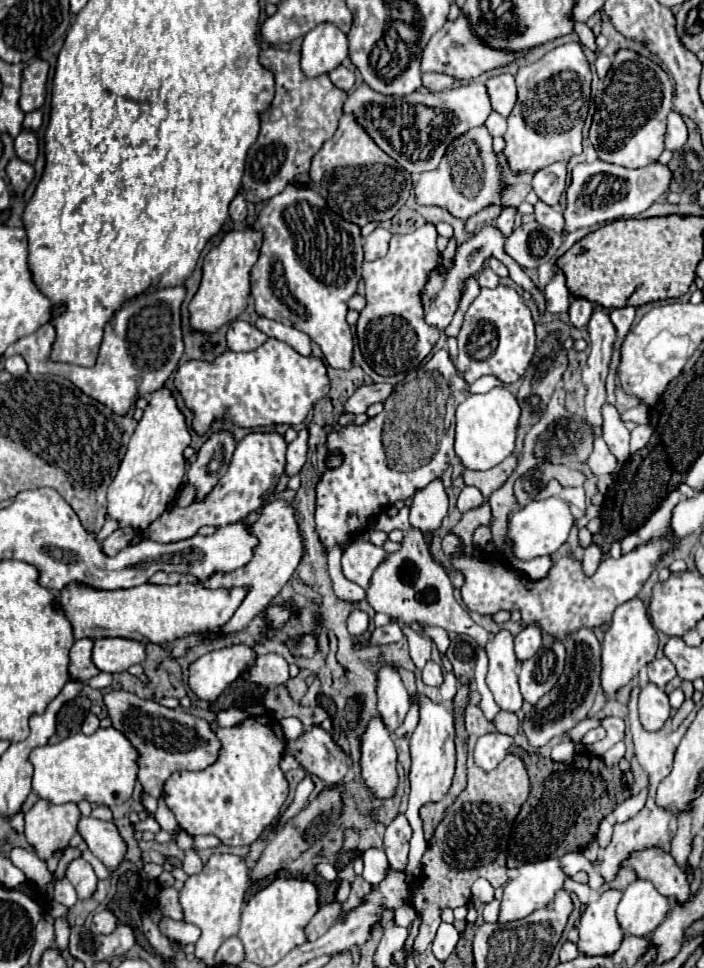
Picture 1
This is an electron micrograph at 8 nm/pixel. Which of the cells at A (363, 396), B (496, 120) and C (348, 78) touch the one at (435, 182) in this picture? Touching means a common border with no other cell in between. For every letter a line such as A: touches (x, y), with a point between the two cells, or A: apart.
A: apart
B: touches (488, 131)
C: apart

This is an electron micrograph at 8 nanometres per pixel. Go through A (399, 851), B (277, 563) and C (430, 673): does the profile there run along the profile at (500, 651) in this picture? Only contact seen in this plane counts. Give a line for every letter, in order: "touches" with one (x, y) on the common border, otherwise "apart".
A: apart
B: apart
C: apart

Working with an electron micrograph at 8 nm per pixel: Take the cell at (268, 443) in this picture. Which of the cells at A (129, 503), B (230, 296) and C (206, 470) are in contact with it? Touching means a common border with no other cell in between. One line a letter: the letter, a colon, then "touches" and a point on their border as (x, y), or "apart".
A: touches (157, 518)
B: apart
C: touches (224, 473)

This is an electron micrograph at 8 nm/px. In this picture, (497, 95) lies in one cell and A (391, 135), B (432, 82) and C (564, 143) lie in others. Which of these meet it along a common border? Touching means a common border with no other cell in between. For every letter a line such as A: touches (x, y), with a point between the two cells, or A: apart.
A: touches (488, 97)
B: apart
C: touches (516, 96)

